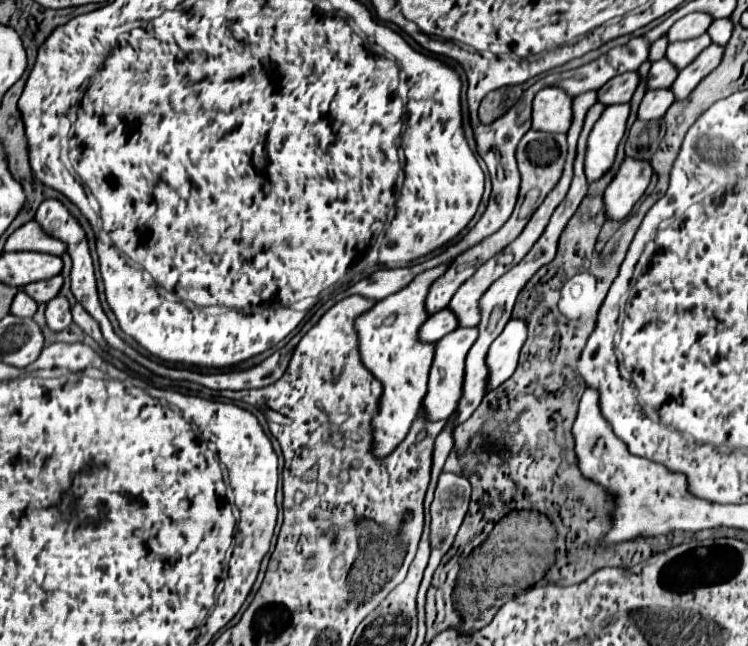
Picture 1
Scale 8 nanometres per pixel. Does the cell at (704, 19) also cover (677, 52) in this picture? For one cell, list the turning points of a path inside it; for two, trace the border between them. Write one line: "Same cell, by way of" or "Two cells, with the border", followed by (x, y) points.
Two cells, with the border (669, 43), (695, 39), (696, 37), (701, 37), (704, 33), (708, 32)

